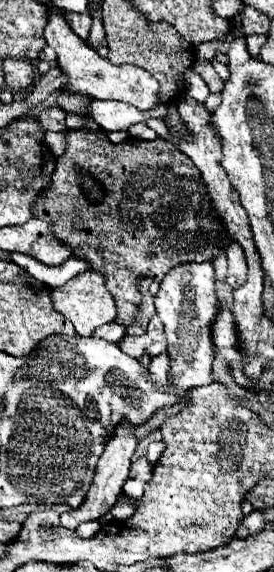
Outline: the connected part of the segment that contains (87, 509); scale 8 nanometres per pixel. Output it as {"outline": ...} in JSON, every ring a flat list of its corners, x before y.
{"outline":[[127,422,119,424,117,430,115,430,115,436,107,442,105,452,103,452,103,456,101,456,101,460,99,460,99,464,97,464,95,478,93,478,93,484,91,484,91,488,89,488,89,492,87,492,85,502,83,502,79,508,69,510,65,516,61,516,61,524,63,524,65,528,77,530,81,522,99,520,99,518,103,518,105,514,111,512,113,504,117,502,117,498,119,498,119,494,121,494,121,486,125,484,125,478,127,478,127,474,129,474,129,464,131,464,131,456,133,456,135,448,137,448,137,438,135,438,133,426,127,424]]}

